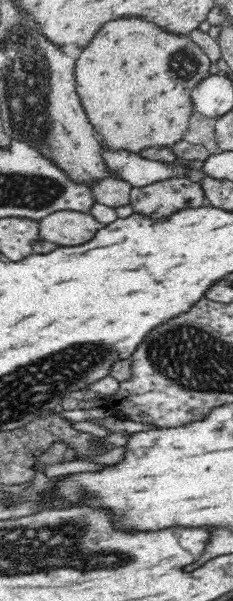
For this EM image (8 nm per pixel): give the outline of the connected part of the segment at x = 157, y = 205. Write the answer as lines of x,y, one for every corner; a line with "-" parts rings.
184,177
168,178
168,180
158,181
148,186
132,187
130,205
134,213
160,222
160,220
170,218
176,212
188,210
188,208
202,208
208,205
208,202
200,182
190,181
188,177

